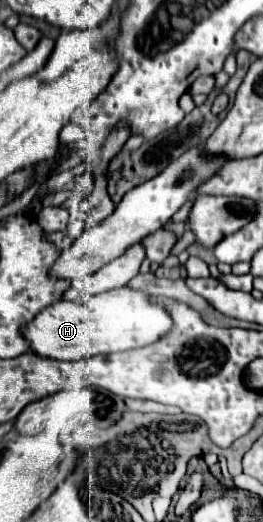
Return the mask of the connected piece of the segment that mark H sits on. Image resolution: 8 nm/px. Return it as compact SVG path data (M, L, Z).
M118 287L100 295L82 295L76 301L62 299L52 303L20 331L30 343L30 353L56 361L76 361L84 357L146 347L158 341L170 329L172 319L168 311L160 305L154 305L150 295L132 291L128 287Z

